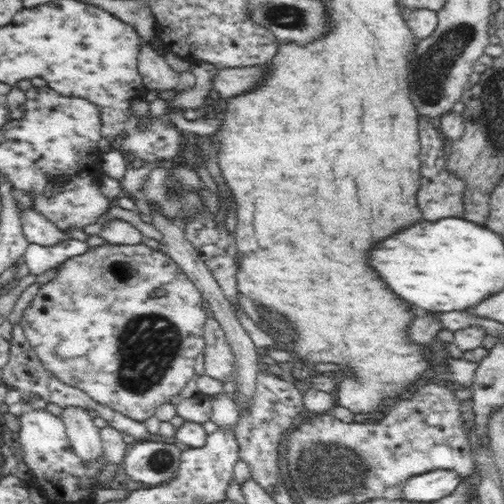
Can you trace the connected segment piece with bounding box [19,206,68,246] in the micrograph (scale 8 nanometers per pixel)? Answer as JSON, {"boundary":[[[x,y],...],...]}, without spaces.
{"boundary":[[[34,206],[26,210],[19,209],[25,239],[40,246],[54,246],[68,238],[65,231],[58,228],[52,221],[44,219]]]}

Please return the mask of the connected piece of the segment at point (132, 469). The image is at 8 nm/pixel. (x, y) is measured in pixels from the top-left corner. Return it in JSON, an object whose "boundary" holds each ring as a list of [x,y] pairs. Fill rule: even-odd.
{"boundary":[[[136,440],[128,446],[123,461],[126,474],[134,482],[156,488],[175,479],[181,451],[175,444]]]}

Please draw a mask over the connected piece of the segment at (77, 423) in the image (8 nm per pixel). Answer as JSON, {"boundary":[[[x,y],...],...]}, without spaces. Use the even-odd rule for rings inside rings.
{"boundary":[[[78,407],[66,408],[63,409],[61,419],[65,424],[70,447],[84,463],[104,459],[99,428],[94,424],[88,410]]]}

